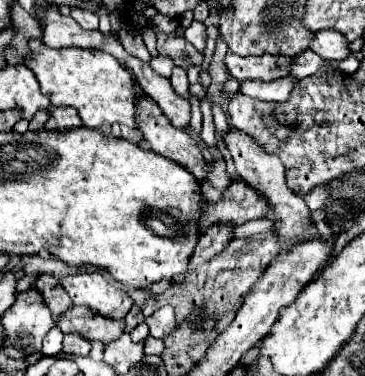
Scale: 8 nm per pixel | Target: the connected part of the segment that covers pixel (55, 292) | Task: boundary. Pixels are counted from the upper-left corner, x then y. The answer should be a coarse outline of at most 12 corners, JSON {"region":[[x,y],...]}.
{"region":[[51,274],[33,286],[43,292],[51,314],[59,318],[73,306],[65,288]]}

